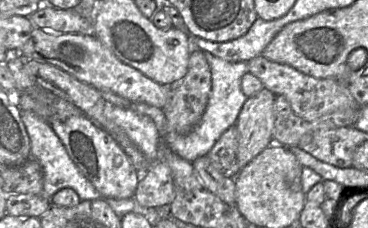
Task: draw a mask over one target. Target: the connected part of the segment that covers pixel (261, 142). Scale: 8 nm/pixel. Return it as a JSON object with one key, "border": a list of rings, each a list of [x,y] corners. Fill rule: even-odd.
{"border":[[[264,87],[257,94],[249,97],[241,109],[236,121],[239,136],[237,160],[240,168],[246,166],[269,145],[277,144],[273,138],[275,98],[276,95]]]}

